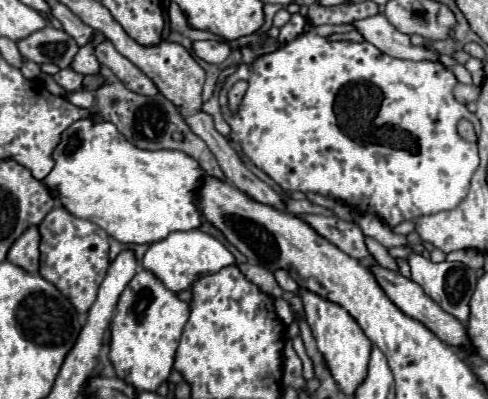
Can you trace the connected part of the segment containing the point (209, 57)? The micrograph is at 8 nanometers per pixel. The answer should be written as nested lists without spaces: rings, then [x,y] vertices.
[[[195,41],[193,49],[195,49],[195,55],[207,63],[223,63],[231,53],[231,47],[219,41]]]

